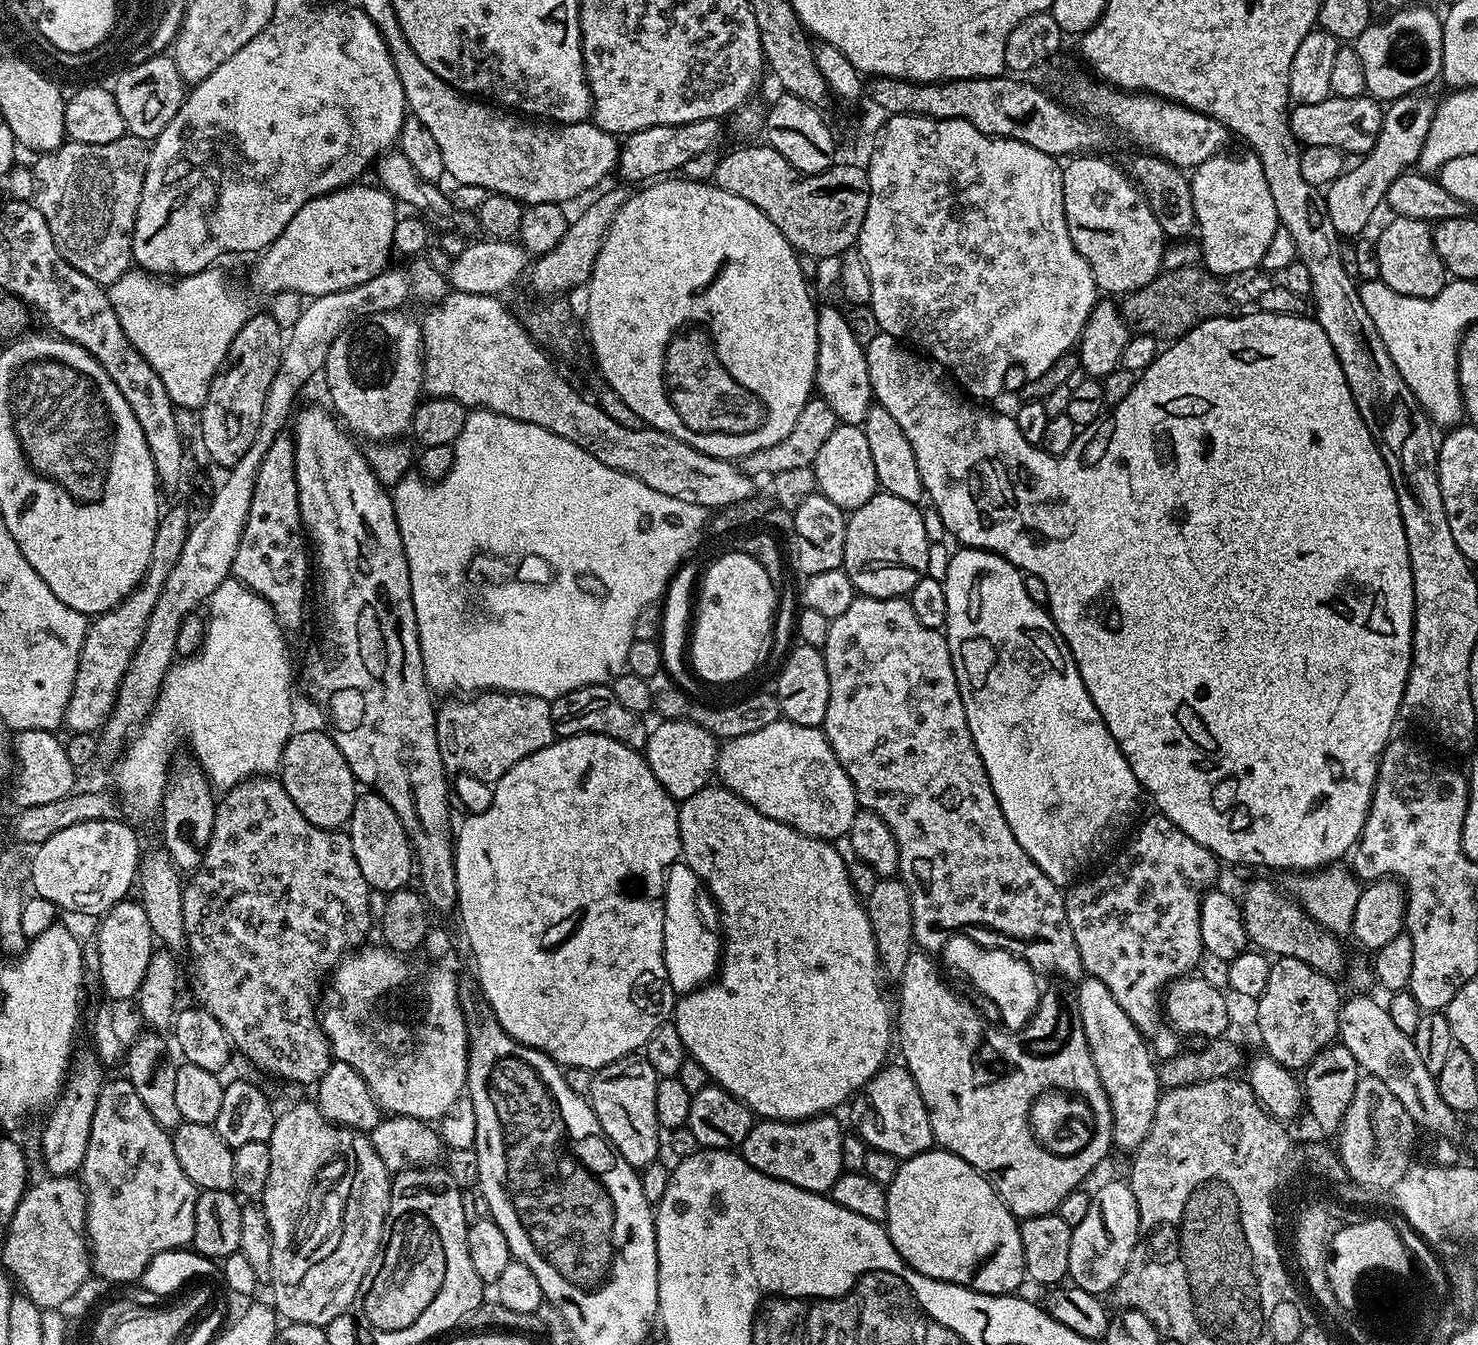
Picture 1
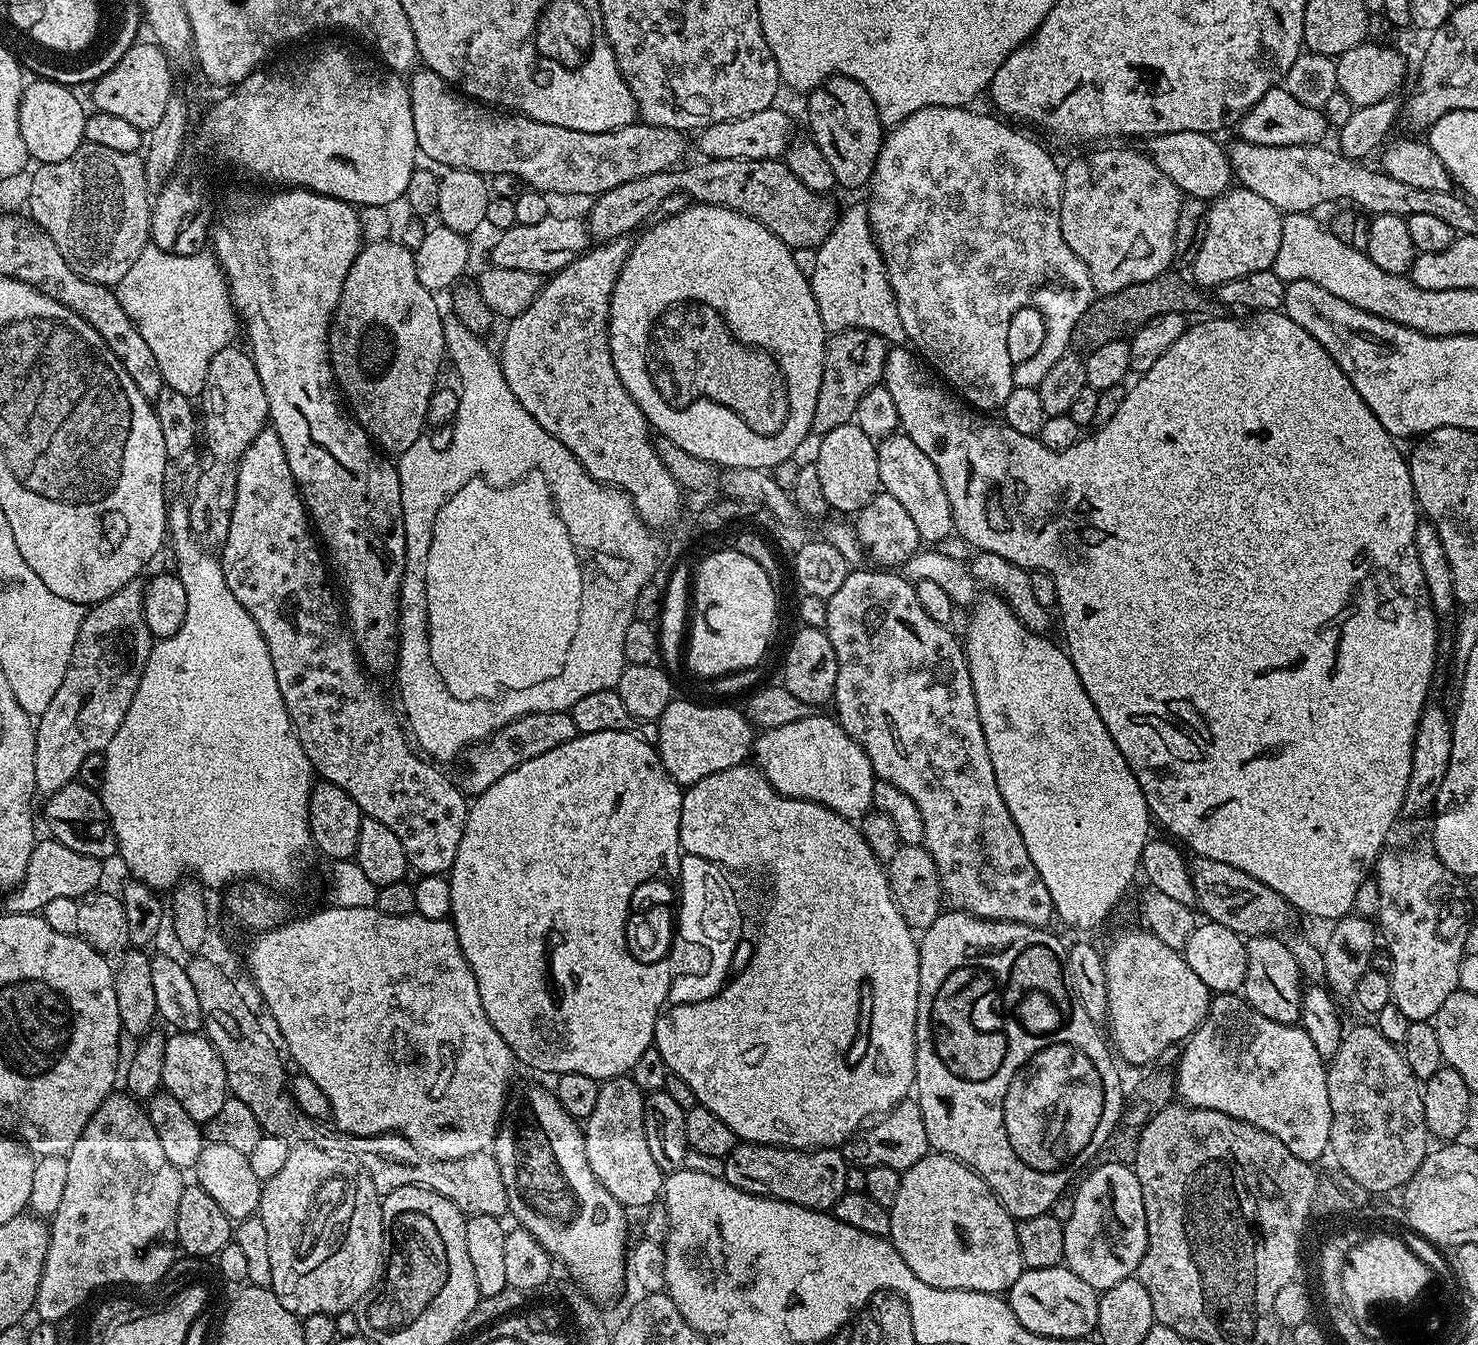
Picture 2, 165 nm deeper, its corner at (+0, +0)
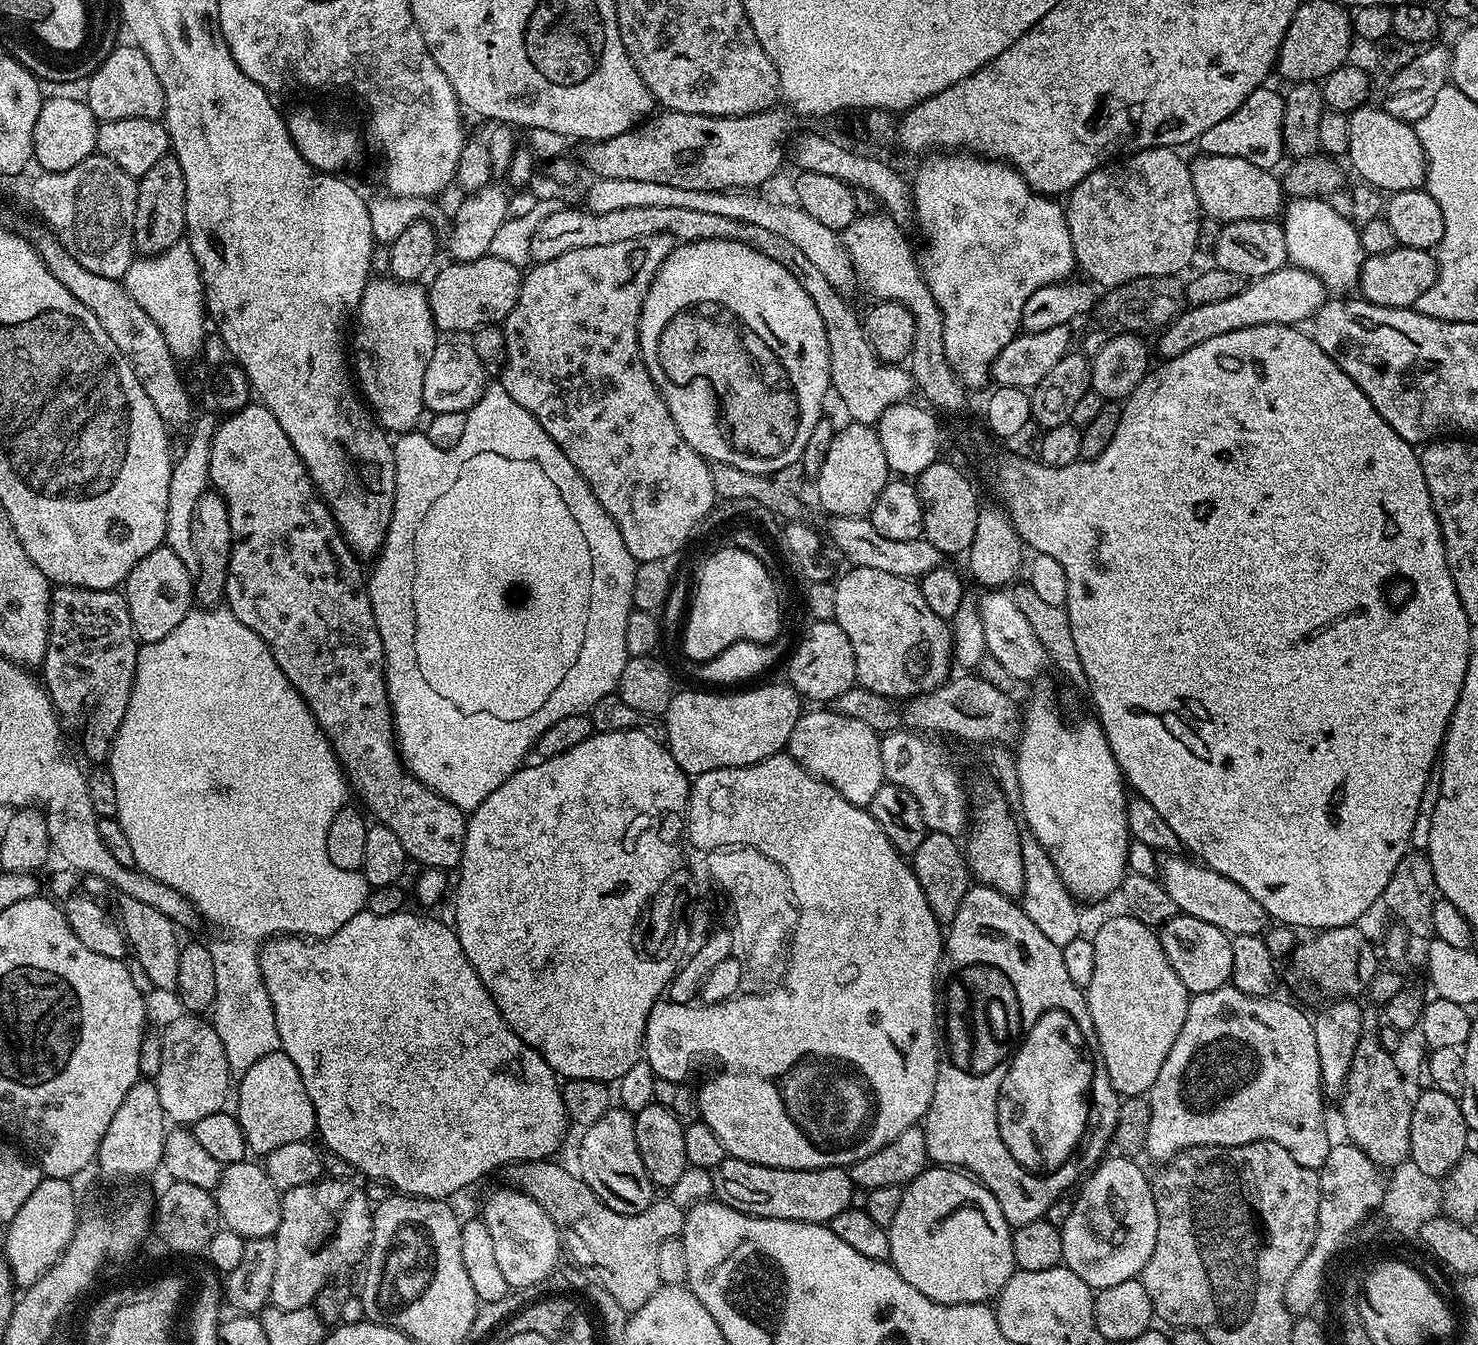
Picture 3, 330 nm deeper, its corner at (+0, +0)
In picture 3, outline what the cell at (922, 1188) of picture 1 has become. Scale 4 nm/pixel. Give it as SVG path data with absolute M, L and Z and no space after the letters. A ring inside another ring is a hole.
M929 1166L904 1188L902 1206L898 1206L898 1214L892 1225L888 1227L890 1262L898 1270L898 1274L902 1274L902 1278L906 1278L906 1282L910 1282L910 1286L914 1286L914 1290L918 1290L918 1294L926 1294L926 1298L930 1298L935 1304L982 1304L999 1296L1001 1290L1006 1286L1006 1282L1012 1277L1012 1273L1017 1271L1012 1249L1012 1233L1013 1229L1010 1227L1008 1219L1002 1214L1002 1206L998 1206L994 1194L990 1194L990 1190L985 1188L979 1180L963 1170L947 1166Z

